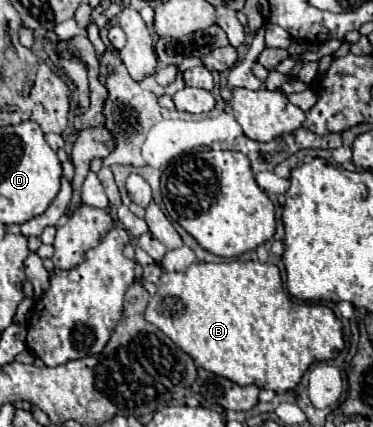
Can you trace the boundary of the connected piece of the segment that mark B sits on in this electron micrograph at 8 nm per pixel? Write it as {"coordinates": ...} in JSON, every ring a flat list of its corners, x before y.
{"coordinates":[[231,260,221,264,195,262,185,272,163,272,157,294,151,296,145,310,145,320,167,334,199,368,229,378,239,386,259,384,277,392,293,390,313,362,331,360,343,348,341,322,331,308,291,300,283,290,279,268,253,260]]}

